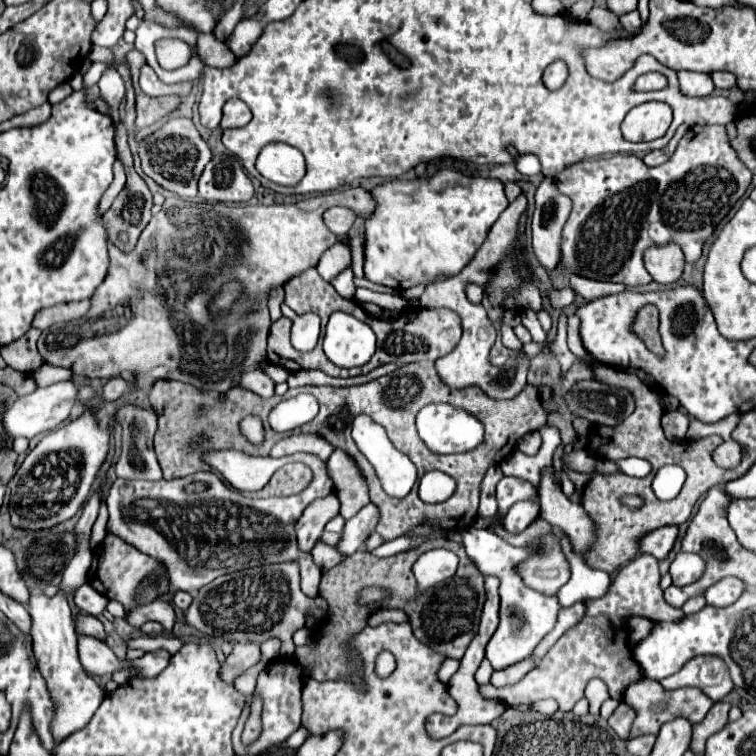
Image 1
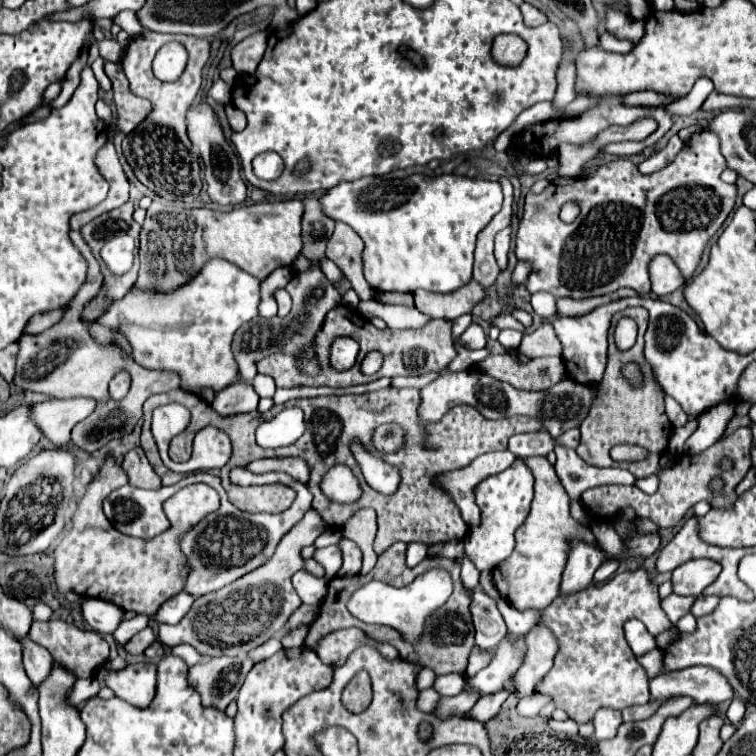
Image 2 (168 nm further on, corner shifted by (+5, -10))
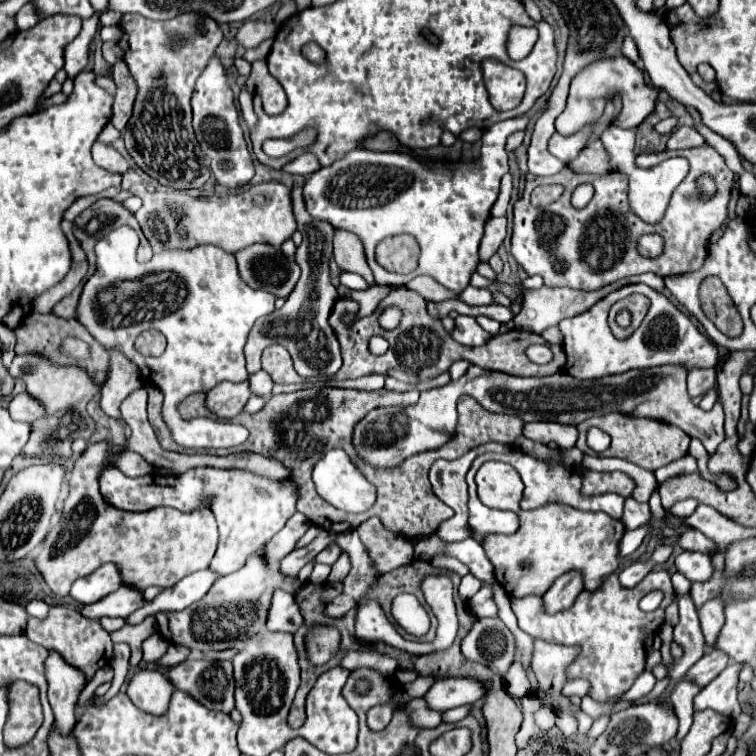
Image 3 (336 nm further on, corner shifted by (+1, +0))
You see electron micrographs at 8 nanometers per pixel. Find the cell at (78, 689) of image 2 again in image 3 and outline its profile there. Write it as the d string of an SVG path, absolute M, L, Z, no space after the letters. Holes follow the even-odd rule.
M56 652L46 658L48 700L56 716L56 730L70 734L76 724L76 700L84 690L84 674L68 666Z

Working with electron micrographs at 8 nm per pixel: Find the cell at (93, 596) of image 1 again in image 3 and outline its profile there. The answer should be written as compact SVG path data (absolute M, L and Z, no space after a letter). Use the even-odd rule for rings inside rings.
M122 586L120 590L108 594L100 602L82 606L80 614L84 618L94 618L94 620L98 620L102 616L112 616L112 618L120 616L120 618L126 618L126 616L130 616L134 610L138 610L144 604L146 604L146 600L144 600L142 592L138 592L138 590L130 588L130 586Z

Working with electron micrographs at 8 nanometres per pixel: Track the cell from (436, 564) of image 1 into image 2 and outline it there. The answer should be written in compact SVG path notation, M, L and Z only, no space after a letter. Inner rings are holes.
M430 568L416 576L416 580L404 588L394 588L384 582L368 582L358 588L348 600L348 612L366 624L386 624L390 628L418 628L418 636L424 628L424 620L436 608L440 608L452 594L452 576L444 568Z

